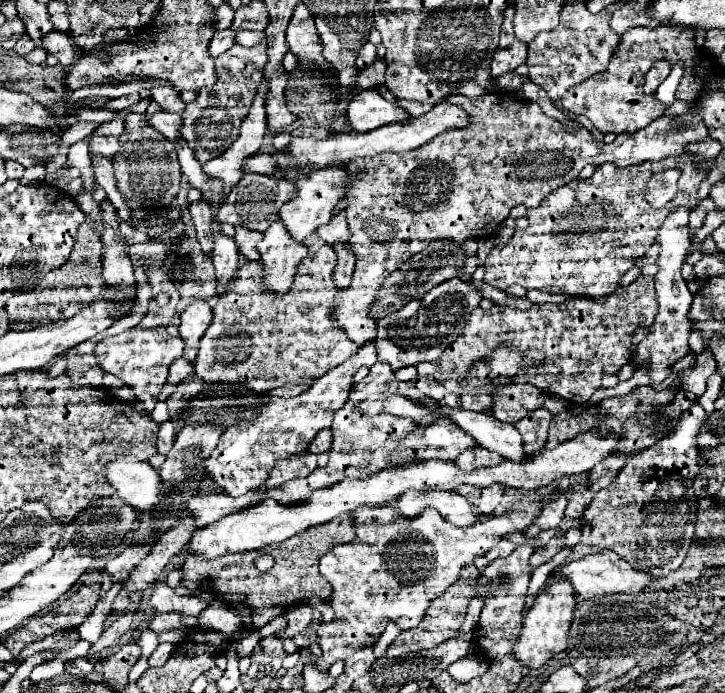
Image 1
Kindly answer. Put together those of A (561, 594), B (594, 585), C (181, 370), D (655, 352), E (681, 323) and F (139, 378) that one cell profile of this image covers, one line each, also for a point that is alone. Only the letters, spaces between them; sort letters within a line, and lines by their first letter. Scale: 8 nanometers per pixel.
A
B
C
D E
F

